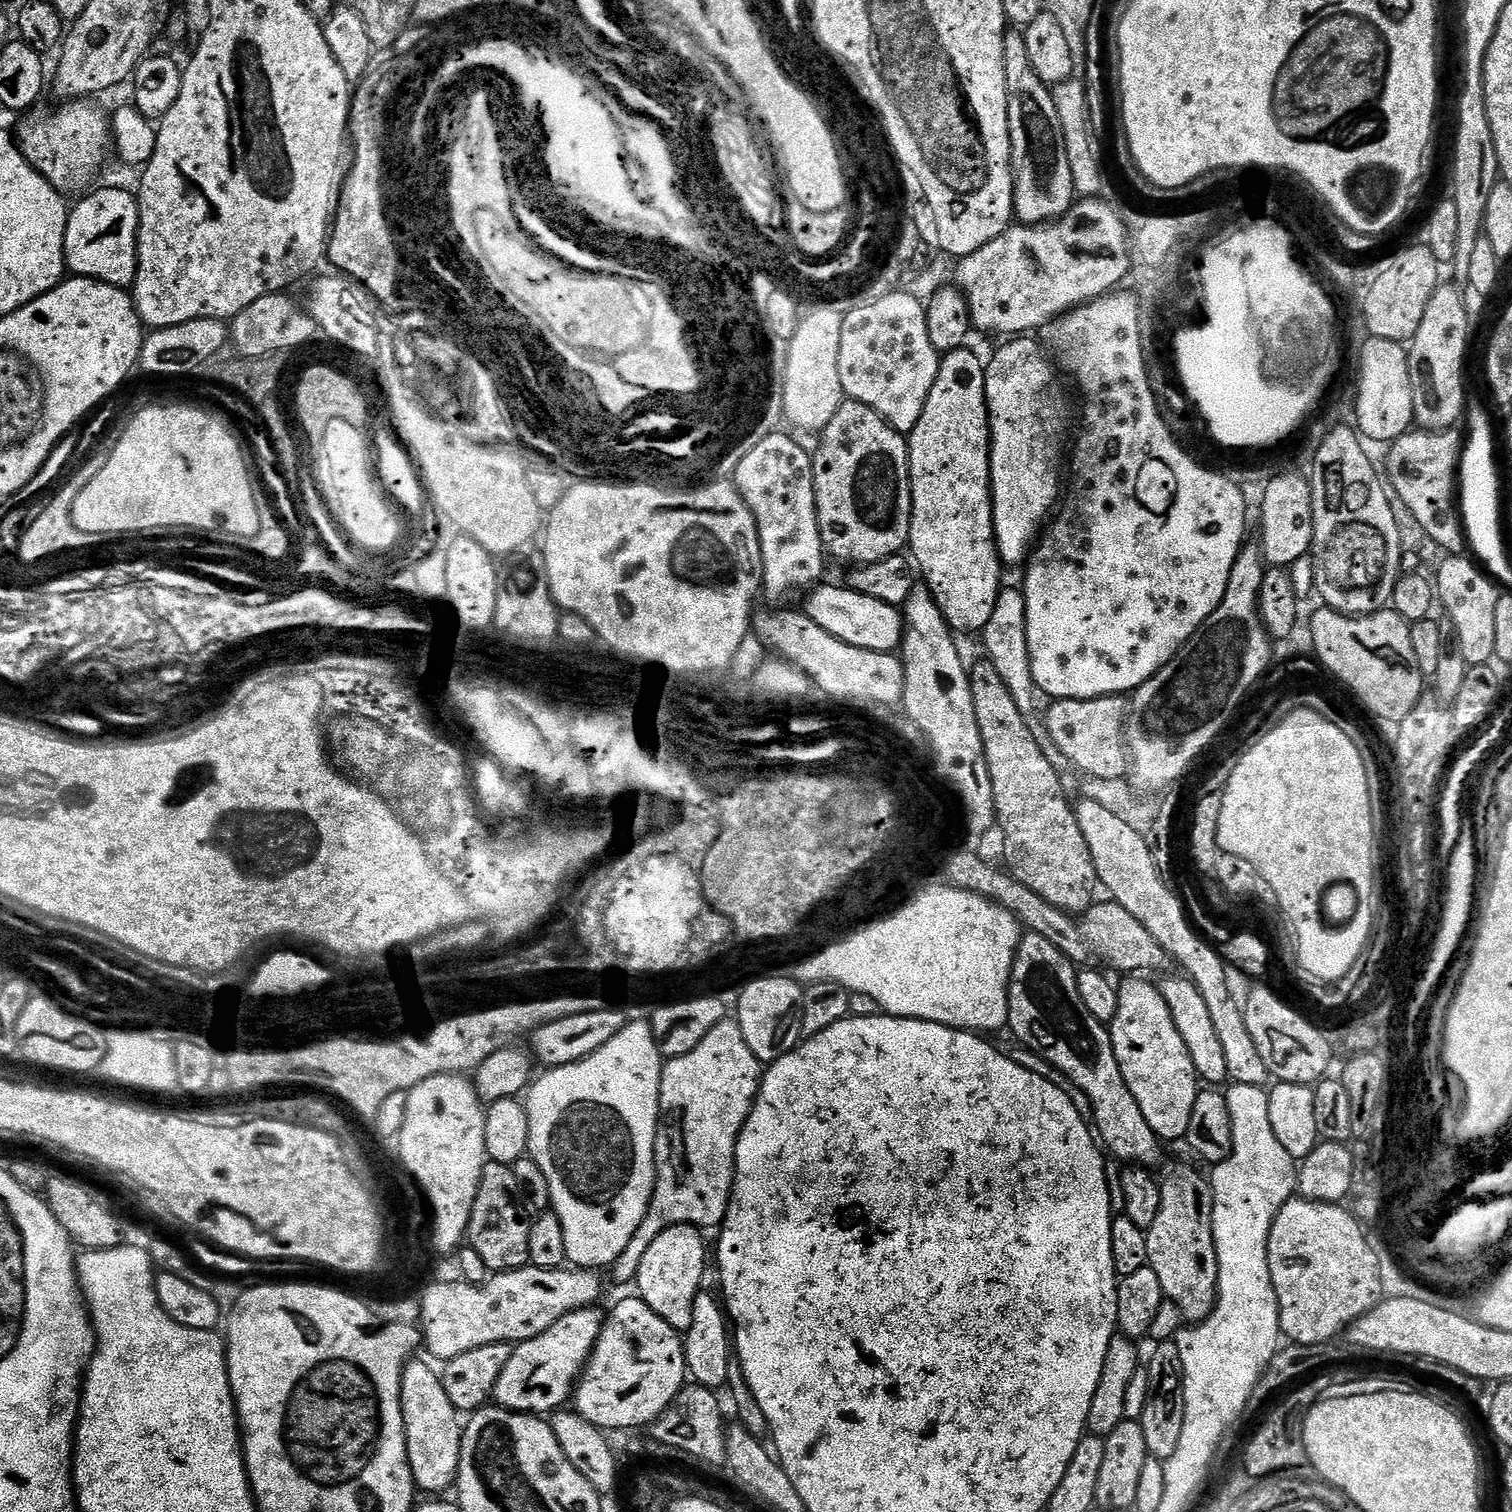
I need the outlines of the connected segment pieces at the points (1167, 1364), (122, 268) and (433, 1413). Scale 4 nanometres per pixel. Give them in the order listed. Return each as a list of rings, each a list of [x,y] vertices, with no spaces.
[[[1175,1339],[1157,1343],[1152,1349],[1152,1357],[1147,1357],[1146,1371],[1148,1389],[1146,1390],[1146,1406],[1142,1406],[1139,1422],[1142,1435],[1146,1437],[1146,1450],[1153,1460],[1171,1461],[1178,1450],[1178,1442],[1182,1442],[1182,1422],[1184,1421],[1184,1374],[1180,1371],[1182,1354],[1178,1350]]]
[[[97,187],[71,205],[64,239],[64,262],[76,278],[101,280],[115,288],[131,289],[136,282],[136,251],[140,233],[140,205],[126,190]]]
[[[409,1359],[400,1375],[400,1402],[406,1450],[412,1471],[412,1481],[423,1492],[444,1492],[456,1483],[456,1471],[460,1461],[460,1433],[462,1416],[454,1402],[446,1395],[441,1373],[427,1364],[429,1361]]]

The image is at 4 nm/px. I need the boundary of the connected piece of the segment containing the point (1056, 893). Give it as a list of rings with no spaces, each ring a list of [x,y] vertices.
[[[980,658],[976,665],[971,665],[968,681],[974,698],[978,730],[982,734],[986,766],[990,770],[990,786],[994,786],[996,824],[998,832],[1000,828],[1001,834],[1004,835],[1003,863],[1007,871],[1011,872],[1014,878],[1018,878],[1022,886],[1030,886],[1030,890],[1034,890],[1038,898],[1046,898],[1050,906],[1073,914],[1085,912],[1097,899],[1098,881],[1094,862],[1090,858],[1090,846],[1086,846],[1086,838],[1082,830],[1078,830],[1076,809],[1070,800],[1068,804],[1067,798],[1064,797],[1065,781],[1042,755],[1038,742],[1034,742],[1034,734],[1030,734],[1028,720],[1022,710],[1018,710],[1010,690],[1006,690],[1006,682],[998,678],[998,670],[994,670],[987,658]]]

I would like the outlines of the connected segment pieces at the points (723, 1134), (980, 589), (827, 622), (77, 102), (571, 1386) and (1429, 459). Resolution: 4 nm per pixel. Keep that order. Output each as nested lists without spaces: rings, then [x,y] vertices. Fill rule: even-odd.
[[[726,1018],[722,1022],[718,1022],[718,1026],[714,1026],[714,1030],[710,1030],[710,1034],[706,1034],[706,1038],[702,1038],[702,1042],[698,1042],[698,1046],[694,1046],[694,1050],[690,1050],[690,1054],[682,1054],[678,1058],[668,1060],[661,1067],[660,1122],[656,1126],[656,1145],[654,1146],[654,1154],[656,1155],[656,1185],[652,1191],[650,1206],[642,1218],[642,1226],[638,1226],[638,1230],[634,1230],[634,1238],[630,1238],[630,1242],[626,1245],[626,1250],[616,1259],[616,1263],[611,1265],[610,1272],[616,1275],[618,1283],[631,1285],[635,1281],[642,1257],[646,1255],[646,1250],[650,1250],[650,1245],[654,1243],[654,1238],[658,1238],[658,1234],[662,1234],[662,1230],[666,1230],[670,1226],[678,1226],[679,1224],[692,1224],[695,1228],[709,1230],[708,1228],[713,1227],[712,1229],[715,1229],[717,1226],[723,1224],[724,1215],[728,1209],[728,1200],[732,1197],[732,1179],[736,1173],[736,1143],[740,1137],[742,1126],[750,1114],[752,1103],[756,1101],[756,1095],[760,1089],[761,1075],[762,1065],[759,1058],[754,1054],[754,1050],[750,1050],[750,1046],[746,1046],[746,1038],[742,1038],[740,1025],[732,1018]]]
[[[965,346],[954,350],[953,352],[943,353],[940,369],[938,370],[938,378],[934,382],[934,390],[930,390],[930,398],[926,398],[926,406],[922,410],[922,418],[918,418],[918,426],[914,426],[914,430],[907,433],[906,439],[908,441],[908,476],[912,479],[912,521],[910,522],[910,534],[908,535],[908,548],[910,549],[911,559],[914,561],[915,567],[921,572],[924,571],[922,576],[923,583],[928,585],[932,591],[932,596],[936,600],[936,604],[942,610],[942,614],[946,618],[948,627],[952,629],[953,633],[961,634],[960,632],[976,632],[976,634],[983,633],[986,622],[990,622],[990,614],[994,614],[994,602],[998,602],[998,594],[1002,587],[1000,581],[1000,570],[1002,570],[1002,563],[1000,561],[999,550],[996,549],[995,540],[995,526],[994,518],[992,517],[992,492],[991,492],[991,446],[989,444],[989,423],[987,412],[987,398],[986,398],[986,382],[984,381],[985,361],[979,360],[974,353],[971,352],[971,347]]]
[[[821,582],[807,593],[808,607],[806,613],[828,634],[832,634],[834,638],[841,639],[850,646],[861,647],[862,650],[872,650],[880,652],[895,653],[901,647],[904,639],[904,617],[901,609],[894,605],[888,605],[878,598],[868,597],[866,594],[855,592],[849,586],[839,588],[836,584],[828,584],[829,582]]]
[[[73,98],[53,112],[44,112],[41,116],[28,114],[21,119],[25,119],[20,124],[20,136],[18,132],[21,154],[62,194],[87,193],[109,159],[114,144],[109,113],[92,102],[88,98]]]
[[[599,1307],[579,1308],[554,1322],[550,1330],[532,1340],[522,1340],[510,1354],[510,1362],[498,1374],[494,1400],[501,1408],[525,1414],[552,1414],[569,1403],[594,1346],[604,1329],[605,1313]]]
[[[1455,427],[1441,432],[1409,430],[1391,441],[1388,448],[1388,480],[1394,496],[1400,499],[1418,520],[1425,537],[1448,554],[1460,554],[1466,548],[1466,533],[1458,511],[1458,469],[1462,459],[1462,436]]]

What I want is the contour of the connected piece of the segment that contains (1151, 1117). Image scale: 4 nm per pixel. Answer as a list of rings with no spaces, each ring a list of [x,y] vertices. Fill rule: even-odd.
[[[1144,978],[1125,980],[1128,981],[1118,988],[1118,1010],[1110,1025],[1122,1078],[1157,1137],[1164,1142],[1183,1141],[1188,1134],[1198,1091],[1198,1077],[1194,1062],[1190,1062],[1190,1050],[1186,1050],[1178,1026],[1174,1026],[1174,1018],[1159,987],[1155,983],[1147,984]]]

